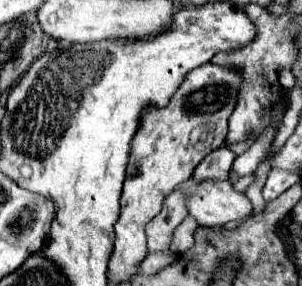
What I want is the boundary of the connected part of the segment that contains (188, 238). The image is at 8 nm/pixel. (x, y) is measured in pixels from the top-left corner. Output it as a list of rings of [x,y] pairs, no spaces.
[[[192,216],[186,217],[182,224],[174,230],[170,250],[172,252],[186,252],[194,244],[194,230],[196,228],[198,228],[196,220],[193,220]]]

